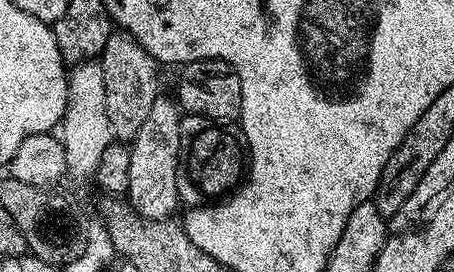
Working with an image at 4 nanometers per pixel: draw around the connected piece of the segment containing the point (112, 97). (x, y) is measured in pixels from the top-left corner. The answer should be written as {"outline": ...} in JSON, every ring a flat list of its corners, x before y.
{"outline":[[126,32,111,33,101,55,101,63,104,68,105,108,108,110,114,137,119,140,133,139,137,136,141,124,145,124,145,116,149,116,153,100,161,96,160,63]]}

